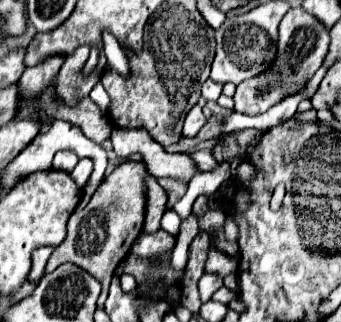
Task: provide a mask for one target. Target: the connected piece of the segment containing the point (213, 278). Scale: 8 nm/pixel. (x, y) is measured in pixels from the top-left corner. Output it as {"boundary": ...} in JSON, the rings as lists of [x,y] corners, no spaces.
{"boundary":[[[206,272],[206,274],[200,278],[200,282],[198,282],[200,300],[202,300],[202,302],[208,302],[208,300],[212,298],[212,294],[214,294],[218,288],[224,286],[222,280],[224,280],[224,278],[218,276],[218,274],[214,274],[214,272]]]}

